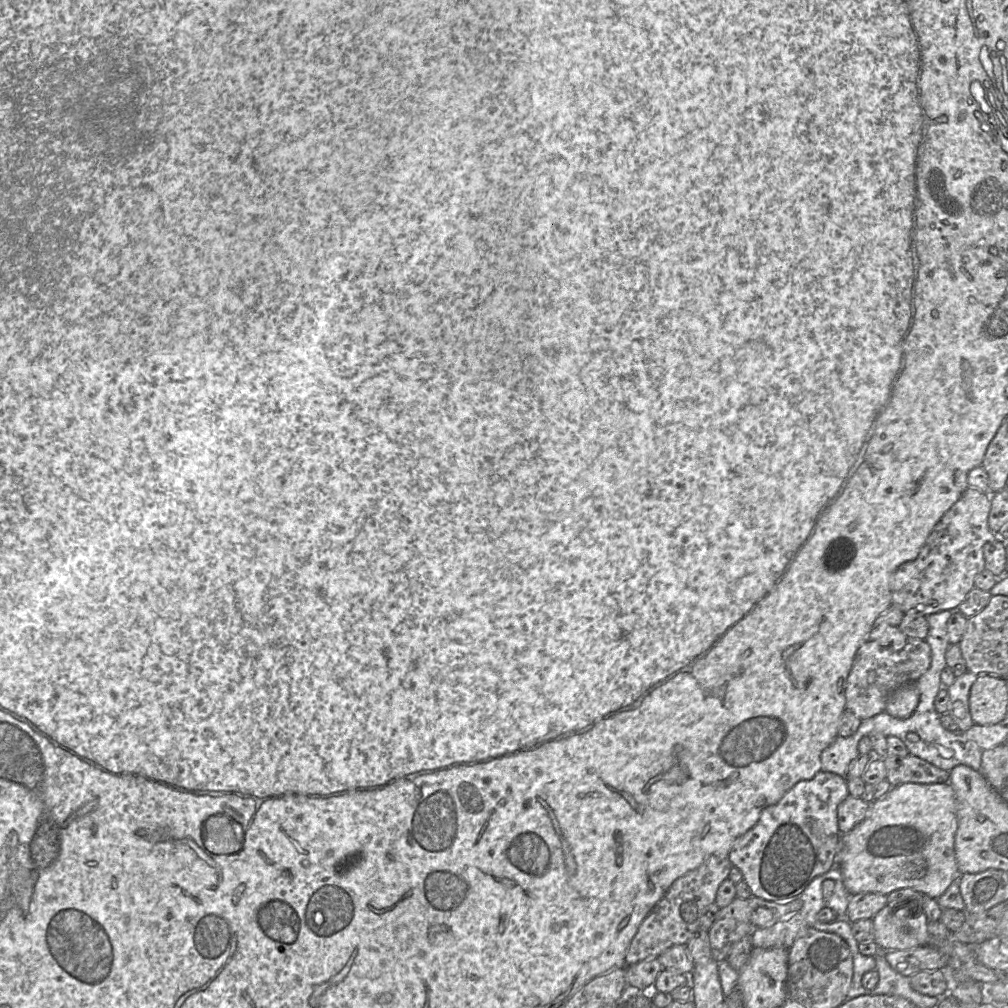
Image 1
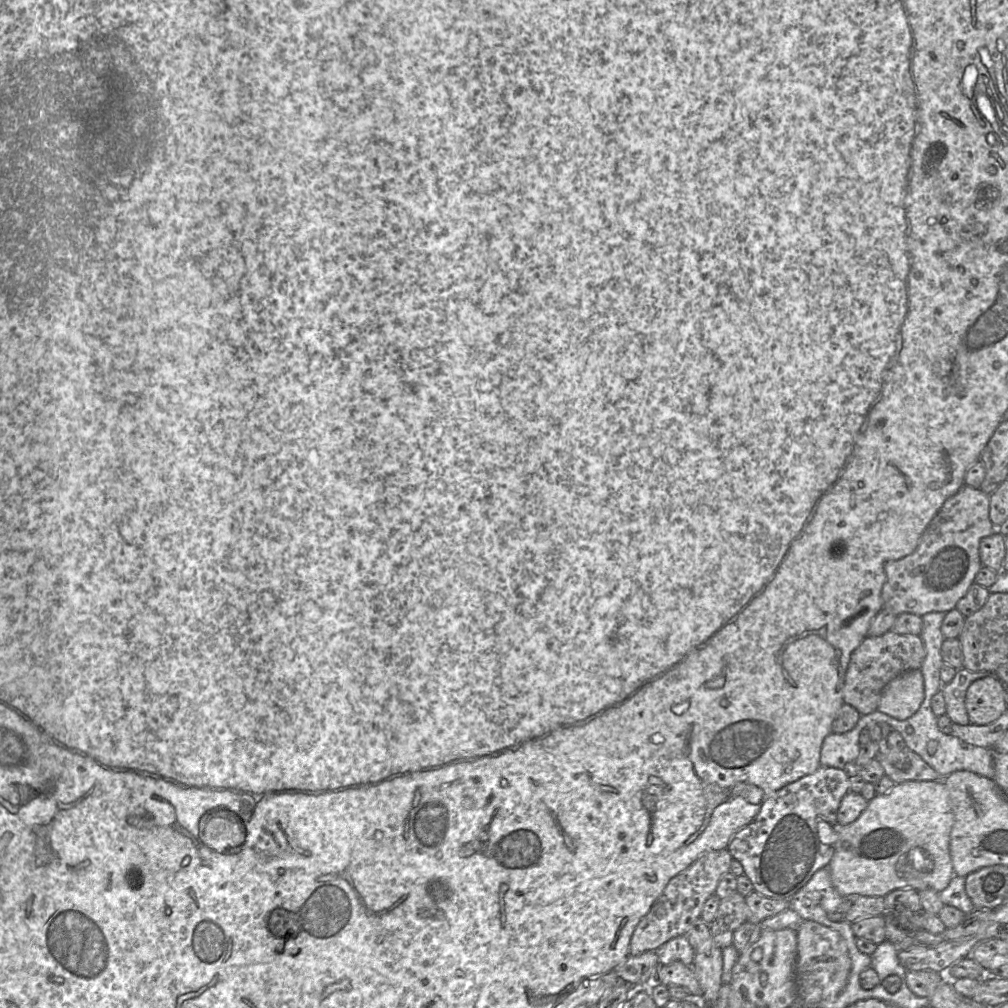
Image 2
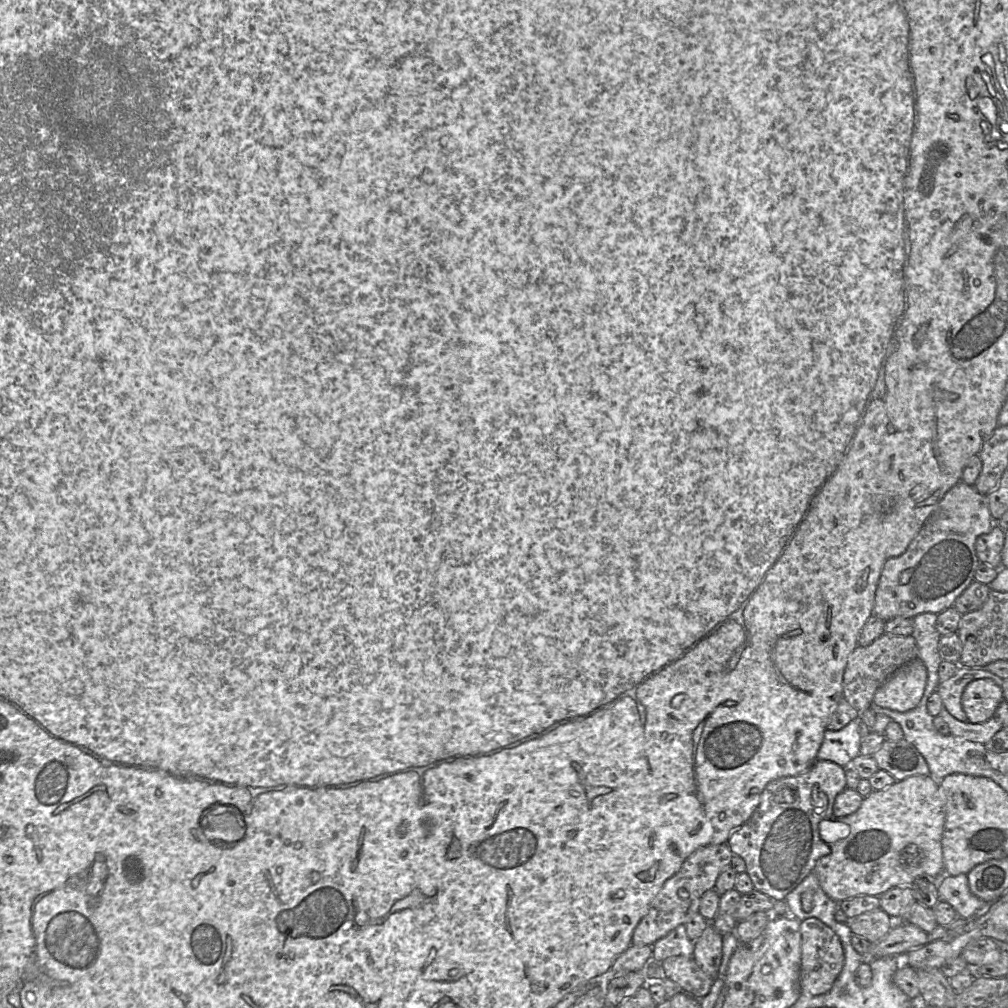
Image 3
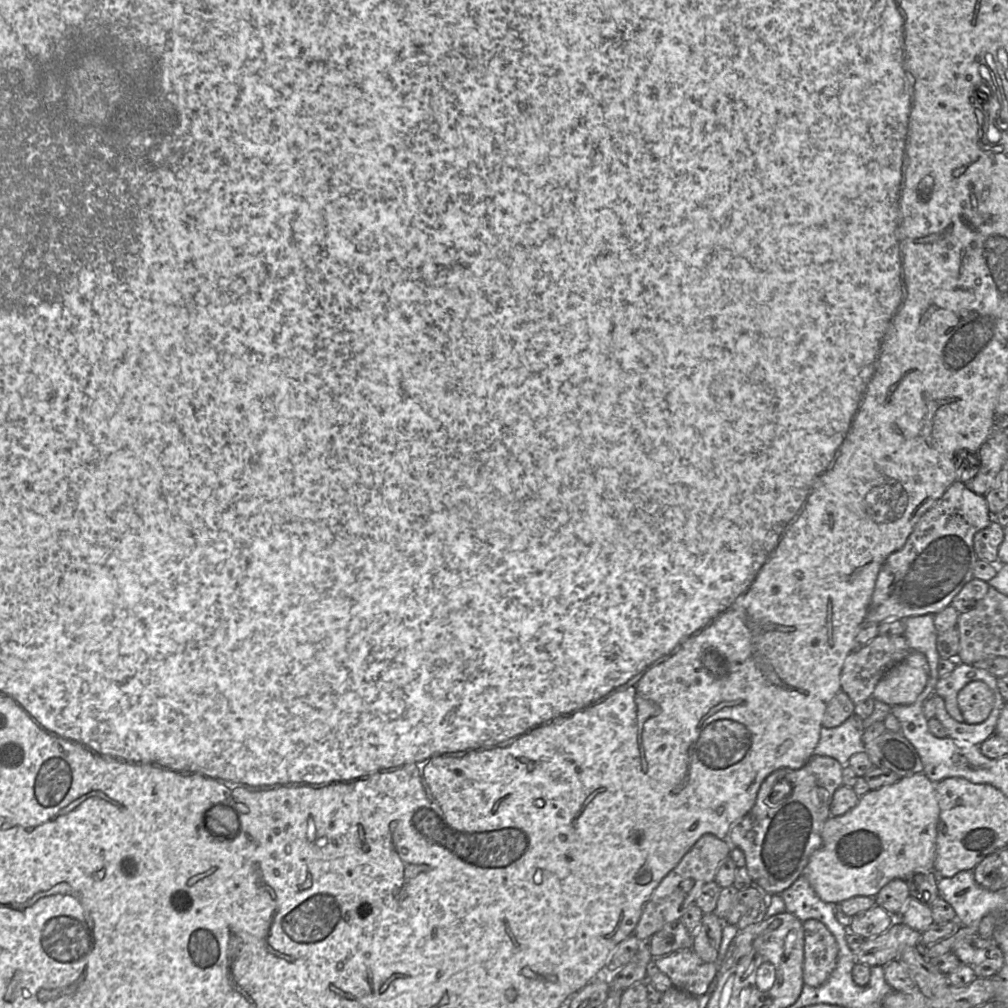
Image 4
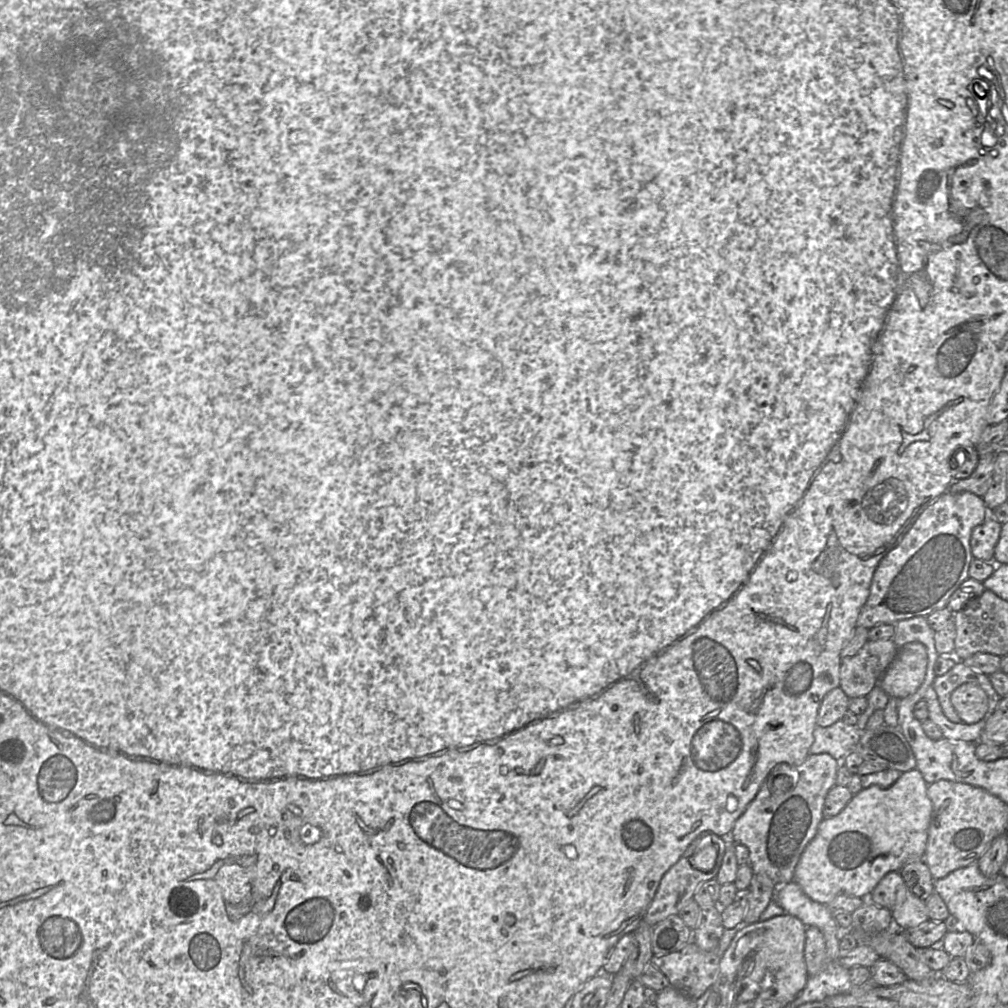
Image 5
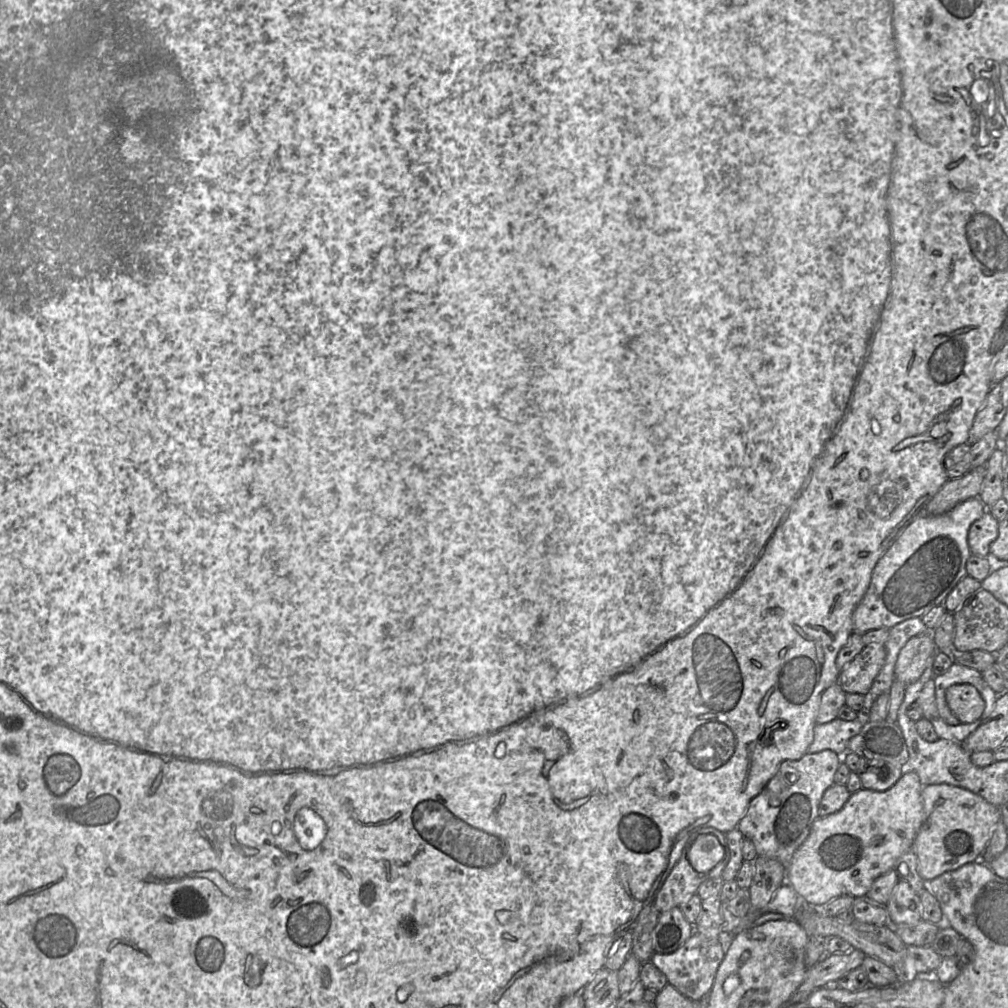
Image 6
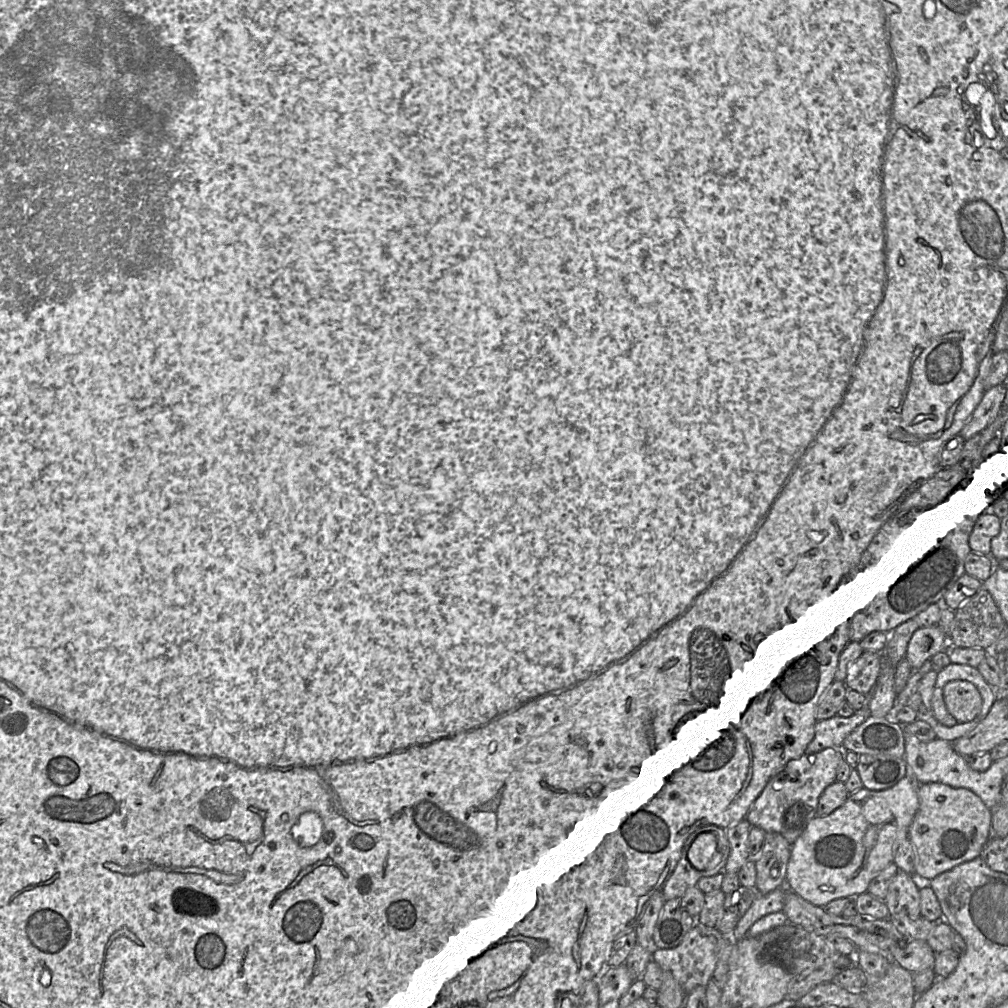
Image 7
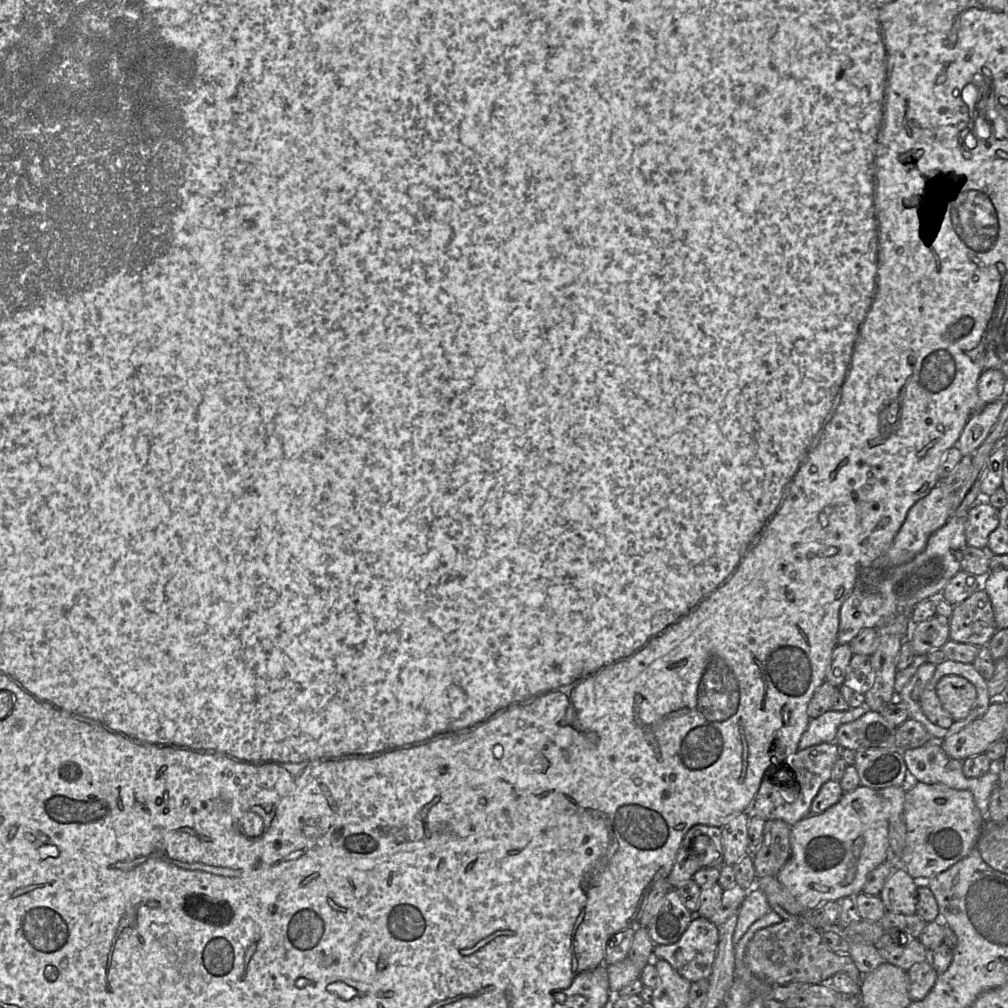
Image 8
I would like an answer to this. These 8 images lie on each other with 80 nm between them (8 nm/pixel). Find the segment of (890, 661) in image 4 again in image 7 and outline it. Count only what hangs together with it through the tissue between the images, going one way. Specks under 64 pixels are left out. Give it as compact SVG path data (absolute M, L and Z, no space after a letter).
M863 651L847 669L844 681L847 688L870 694L882 668L882 653Z

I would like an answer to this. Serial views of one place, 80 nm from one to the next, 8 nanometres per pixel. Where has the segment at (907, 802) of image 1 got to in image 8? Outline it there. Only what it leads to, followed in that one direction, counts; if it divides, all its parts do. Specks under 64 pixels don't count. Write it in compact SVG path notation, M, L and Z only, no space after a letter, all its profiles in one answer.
M859 785L845 792L835 805L823 813L809 814L798 821L790 828L790 856L776 875L778 881L807 910L862 893L867 875L891 856L889 821L892 817L903 816L905 794L904 786L872 789Z

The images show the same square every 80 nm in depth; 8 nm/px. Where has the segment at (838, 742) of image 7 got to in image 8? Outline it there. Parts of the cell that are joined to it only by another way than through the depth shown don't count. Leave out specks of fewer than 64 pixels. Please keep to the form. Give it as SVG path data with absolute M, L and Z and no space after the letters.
M861 705L843 712L829 710L818 718L811 719L799 741L798 750L805 750L810 746L822 743L835 742L840 725L858 719L868 711L870 710L866 705Z

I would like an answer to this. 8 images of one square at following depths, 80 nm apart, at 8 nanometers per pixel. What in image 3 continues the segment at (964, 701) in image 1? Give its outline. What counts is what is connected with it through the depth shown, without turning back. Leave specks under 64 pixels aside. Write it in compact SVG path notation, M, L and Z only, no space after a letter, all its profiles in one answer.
M958 664L956 673L946 681L940 681L936 692L940 695L948 713L963 723L968 722L963 711L961 696L966 686L974 680L991 679L1001 687L1003 679L986 669L962 667Z

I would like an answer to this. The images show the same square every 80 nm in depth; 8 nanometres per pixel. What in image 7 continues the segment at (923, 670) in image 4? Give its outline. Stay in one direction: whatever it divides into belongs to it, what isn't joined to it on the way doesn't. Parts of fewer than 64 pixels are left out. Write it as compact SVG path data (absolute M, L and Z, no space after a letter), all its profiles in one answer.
M938 625L920 627L908 642L905 659L913 670L918 670L925 661L944 651L947 645L948 638Z

